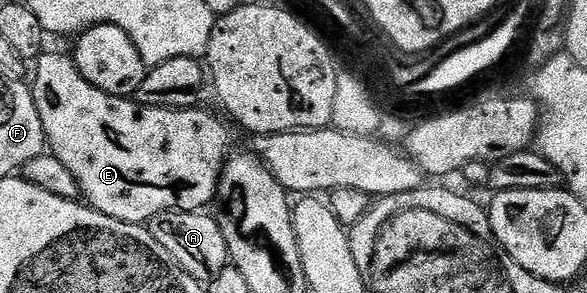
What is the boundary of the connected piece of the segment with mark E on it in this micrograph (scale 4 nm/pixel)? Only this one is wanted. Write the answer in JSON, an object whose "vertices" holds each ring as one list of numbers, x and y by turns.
{"vertices":[[42,53,41,57,36,59,35,65,31,70,33,82,31,89,35,108,39,112,39,120,43,122,43,132,47,143,48,153,53,154,59,159,60,163,71,172,71,176,79,184,84,201,98,210,101,214,111,216,120,222,135,222,138,224,148,223,149,219,157,214,163,214,167,210,188,210,190,212,201,212,206,209,205,206,211,203,217,196,217,182,221,179,221,169,225,166,225,160,231,153,229,147,229,130,213,114,208,114,202,108,190,108,187,110,168,110,167,108,155,108,154,106,139,106,132,97,116,98,110,94,104,94,99,88,95,88,79,72,79,68,74,64,72,57,65,54]]}

